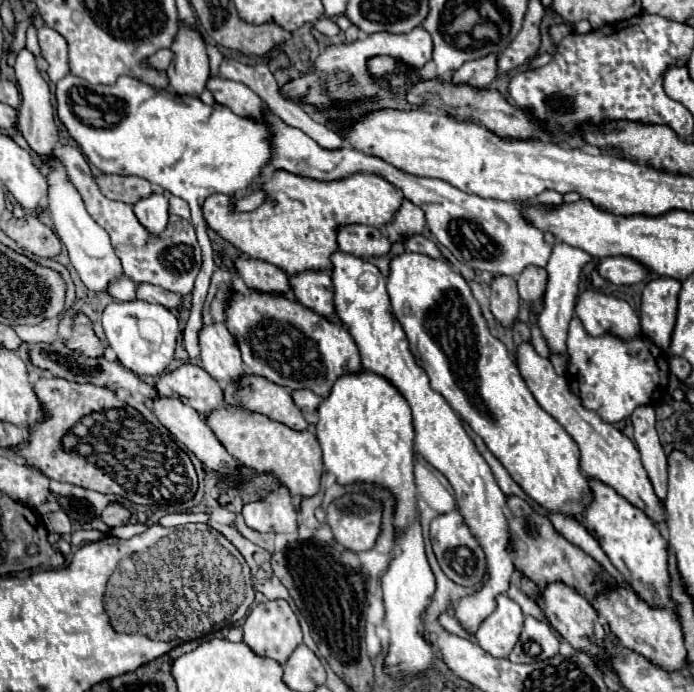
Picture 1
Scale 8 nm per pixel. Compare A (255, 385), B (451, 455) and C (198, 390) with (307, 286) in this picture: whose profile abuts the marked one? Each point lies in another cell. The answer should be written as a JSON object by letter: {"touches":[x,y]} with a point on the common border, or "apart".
{"A":"apart","B":{"touches":[332,299]},"C":"apart"}

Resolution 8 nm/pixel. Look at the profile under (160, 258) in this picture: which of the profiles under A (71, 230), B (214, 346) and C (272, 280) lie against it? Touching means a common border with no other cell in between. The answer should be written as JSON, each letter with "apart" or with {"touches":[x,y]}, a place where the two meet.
{"A":{"touches":[91,215]},"B":"apart","C":"apart"}

